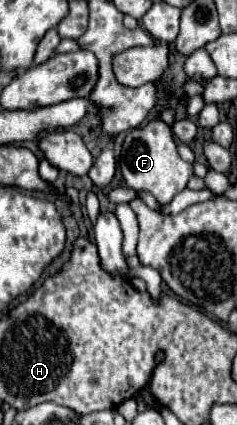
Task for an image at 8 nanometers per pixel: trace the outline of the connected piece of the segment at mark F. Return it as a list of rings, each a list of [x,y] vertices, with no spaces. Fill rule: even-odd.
[[[152,119],[150,123],[130,129],[126,133],[120,155],[120,171],[128,187],[152,193],[162,205],[170,203],[170,199],[174,199],[180,191],[184,191],[188,179],[192,177],[192,165],[180,159],[172,131],[160,119]]]

